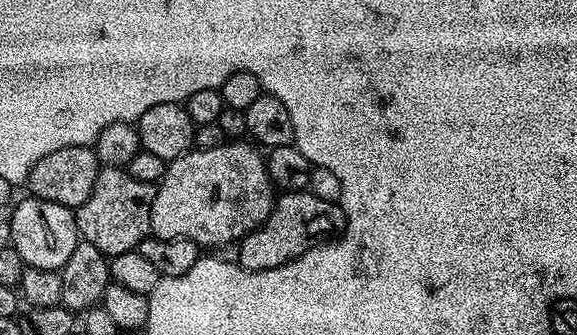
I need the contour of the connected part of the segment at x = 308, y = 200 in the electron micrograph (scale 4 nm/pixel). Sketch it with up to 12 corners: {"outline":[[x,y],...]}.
{"outline":[[310,191],[275,197],[239,241],[247,272],[288,264],[344,230],[344,211]]}

